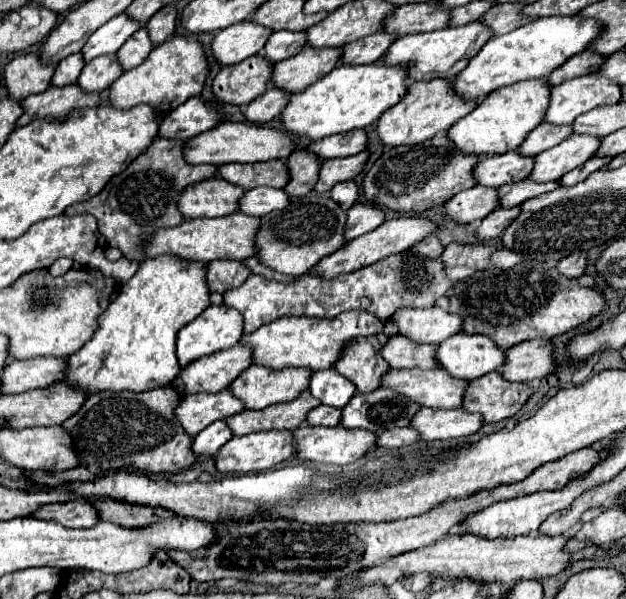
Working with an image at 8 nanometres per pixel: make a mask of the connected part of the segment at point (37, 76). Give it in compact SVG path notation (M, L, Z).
M26 54L14 58L4 72L8 94L16 100L24 100L30 94L44 92L50 86L56 64L40 60L40 54Z

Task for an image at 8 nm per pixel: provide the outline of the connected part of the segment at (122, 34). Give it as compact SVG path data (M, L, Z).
M118 14L112 20L106 22L106 26L100 26L86 42L86 46L82 48L84 60L90 62L96 56L102 54L114 54L118 52L118 48L140 28L144 28L146 22L138 22L134 18L130 18L128 14Z

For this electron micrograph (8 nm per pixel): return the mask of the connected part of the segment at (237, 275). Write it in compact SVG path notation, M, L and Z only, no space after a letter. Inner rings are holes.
M212 260L206 272L210 292L226 292L238 288L252 274L250 268L238 260Z

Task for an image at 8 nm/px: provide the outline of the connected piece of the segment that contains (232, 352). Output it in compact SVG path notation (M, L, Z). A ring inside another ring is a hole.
M236 344L228 350L206 356L184 368L172 382L180 394L198 392L222 392L226 390L248 366L252 366L250 346Z

